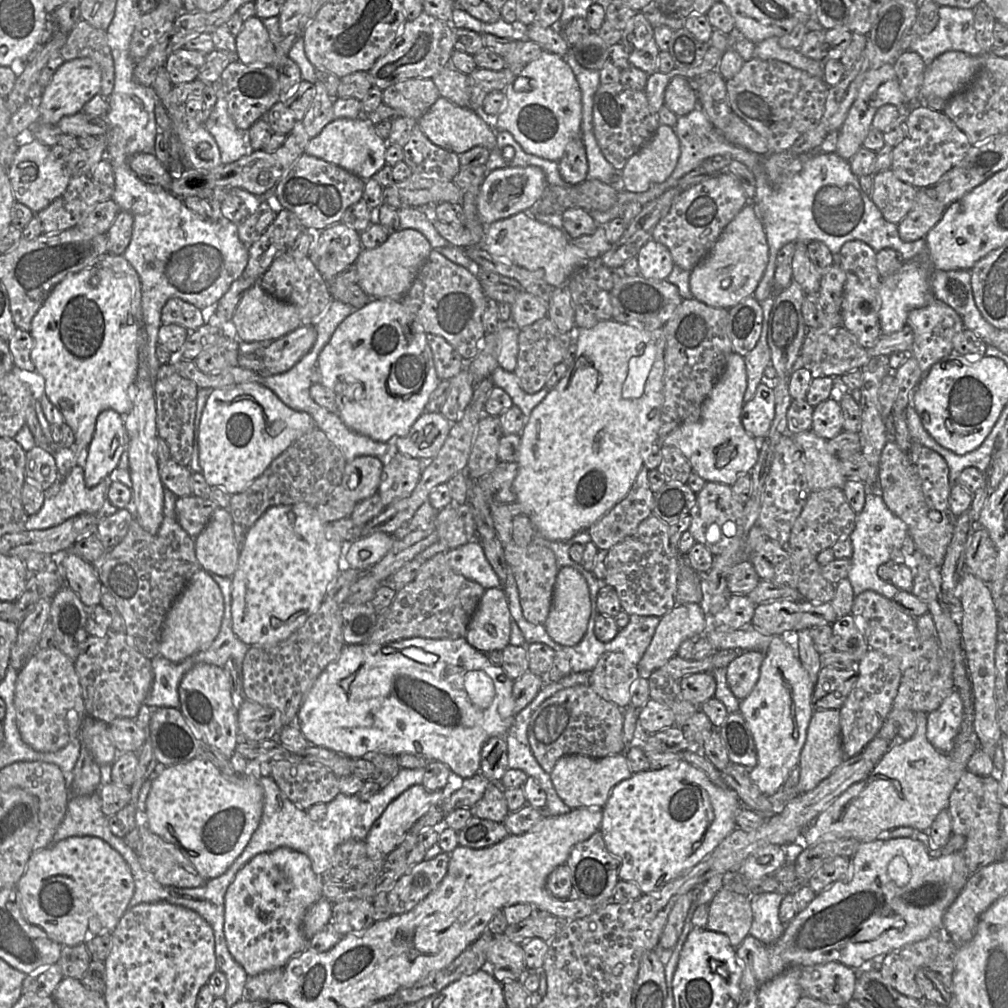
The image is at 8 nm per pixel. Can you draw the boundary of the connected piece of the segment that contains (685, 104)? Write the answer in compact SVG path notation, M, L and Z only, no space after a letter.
M680 75L674 76L665 89L664 104L677 116L687 115L697 108L698 98L692 82Z

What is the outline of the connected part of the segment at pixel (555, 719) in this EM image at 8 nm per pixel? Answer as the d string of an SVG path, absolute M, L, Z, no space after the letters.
M576 685L557 691L533 712L527 736L532 755L541 768L550 774L563 756L604 758L625 753L622 723L621 708L602 699L588 685Z

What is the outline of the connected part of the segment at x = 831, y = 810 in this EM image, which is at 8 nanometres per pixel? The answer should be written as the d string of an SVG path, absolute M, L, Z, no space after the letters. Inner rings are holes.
M917 712L915 717L917 728L914 735L908 740L895 741L867 777L850 785L817 816L802 834L801 842L804 846L812 846L822 840L842 838L869 842L877 839L882 832L898 827L912 827L917 831L927 832L938 814L948 809L950 794L967 770L970 757L982 747L974 735L964 743L956 745L950 752L940 752L927 739L926 713Z

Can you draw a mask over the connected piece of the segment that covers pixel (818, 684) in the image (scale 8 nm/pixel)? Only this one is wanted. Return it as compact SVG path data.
M822 667L814 685L811 705L814 710L839 710L857 680L853 669Z

